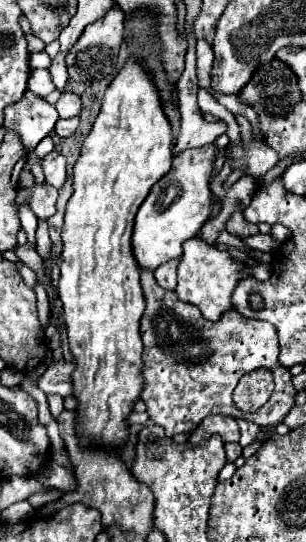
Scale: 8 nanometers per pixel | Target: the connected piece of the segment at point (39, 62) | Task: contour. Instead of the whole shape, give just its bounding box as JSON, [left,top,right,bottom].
[30,52,51,69]

